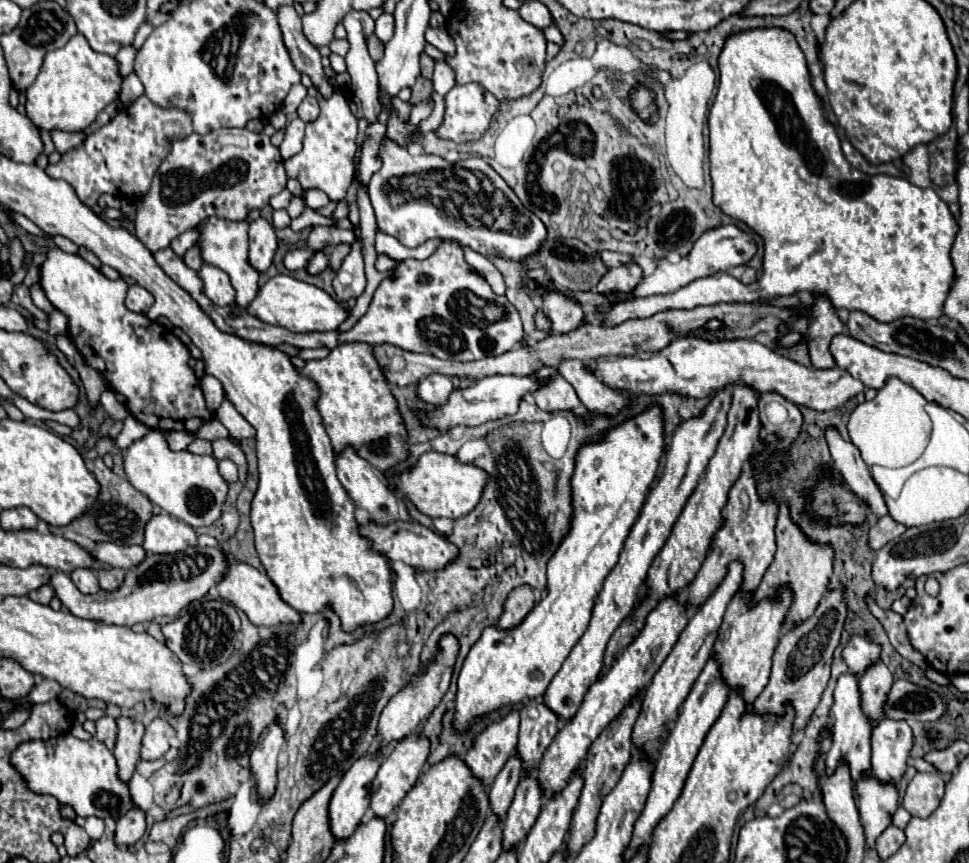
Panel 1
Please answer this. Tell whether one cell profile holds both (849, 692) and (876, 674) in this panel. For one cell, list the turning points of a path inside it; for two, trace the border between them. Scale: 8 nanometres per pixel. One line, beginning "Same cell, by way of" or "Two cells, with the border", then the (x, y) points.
Two cells, with the border (860, 676), (859, 685), (862, 699), (862, 708), (863, 711), (873, 720), (874, 724)

